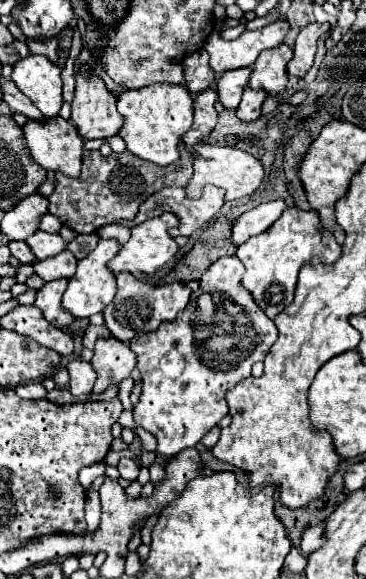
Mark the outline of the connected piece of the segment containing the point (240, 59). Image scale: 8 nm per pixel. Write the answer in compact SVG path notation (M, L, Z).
M279 19L259 31L243 31L233 41L225 41L213 31L205 43L205 49L211 55L209 63L217 75L231 69L251 67L261 51L279 47L289 29L291 25L285 19Z

